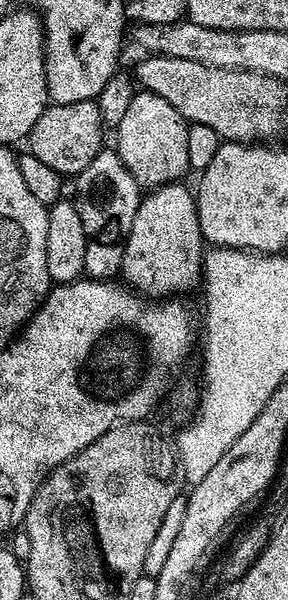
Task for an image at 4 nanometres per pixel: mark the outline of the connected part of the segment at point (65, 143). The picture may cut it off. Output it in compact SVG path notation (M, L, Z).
M95 100L79 101L78 103L49 104L42 111L38 123L27 135L27 152L33 153L46 167L54 167L62 175L81 173L88 166L90 159L105 148L104 132L106 126L102 119L102 111Z

